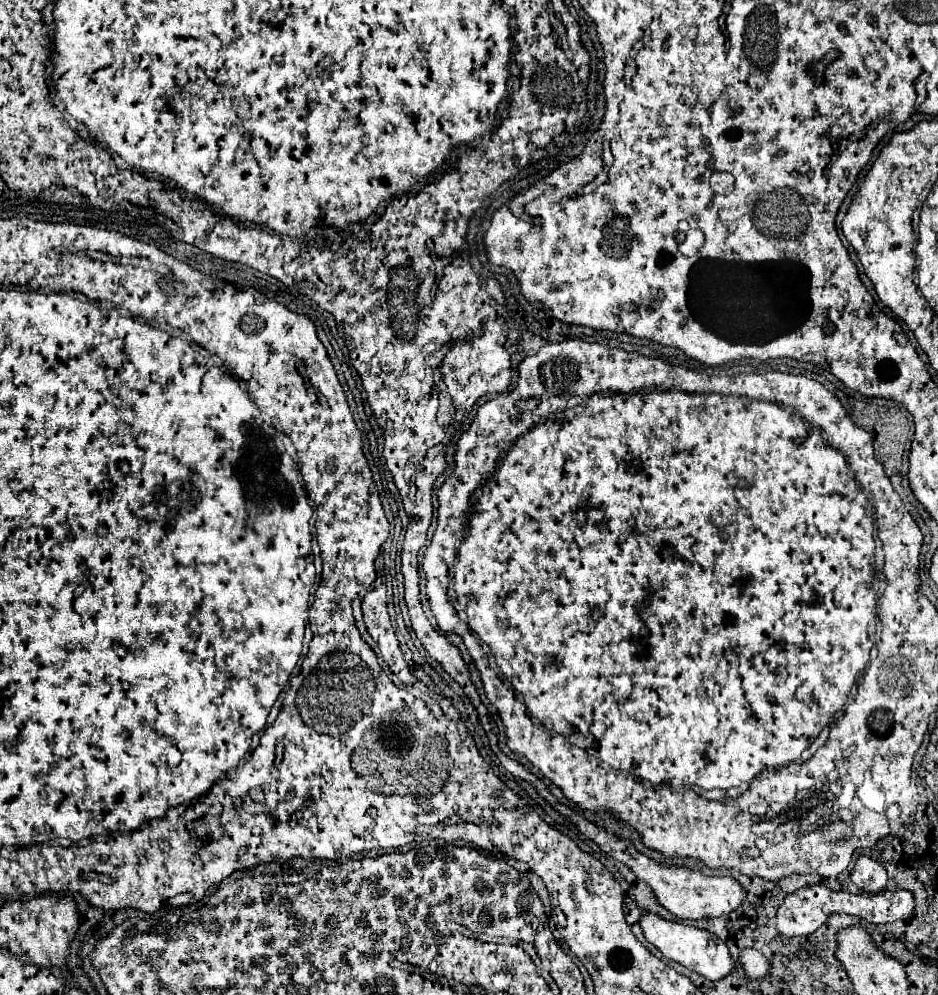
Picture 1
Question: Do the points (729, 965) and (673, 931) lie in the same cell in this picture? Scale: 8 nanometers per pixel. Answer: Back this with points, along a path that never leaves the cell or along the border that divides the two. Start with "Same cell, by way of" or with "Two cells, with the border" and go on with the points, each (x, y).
Same cell, by way of (716, 969)

